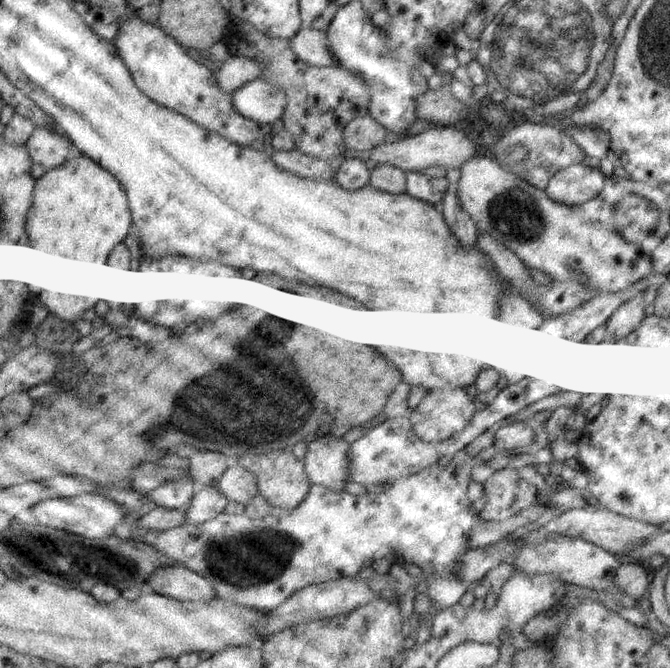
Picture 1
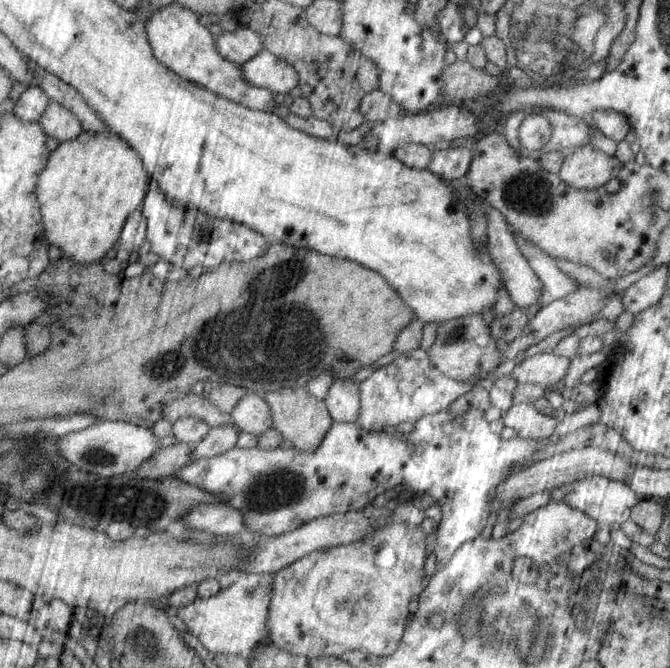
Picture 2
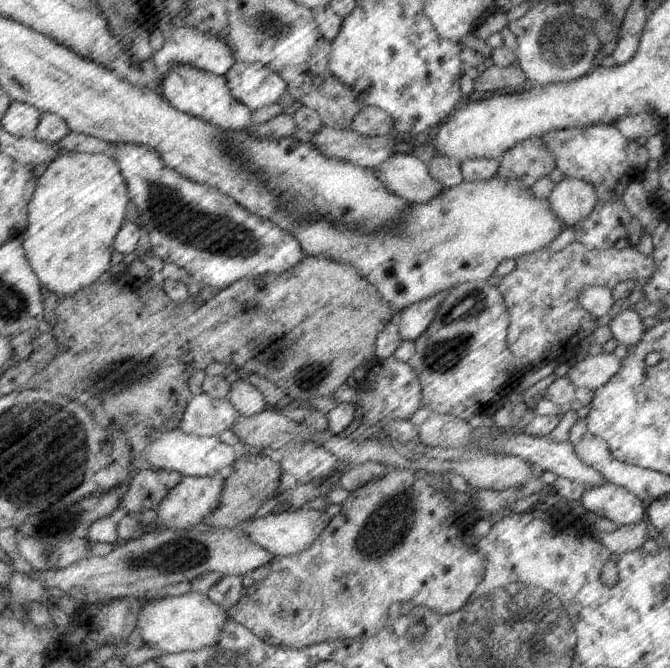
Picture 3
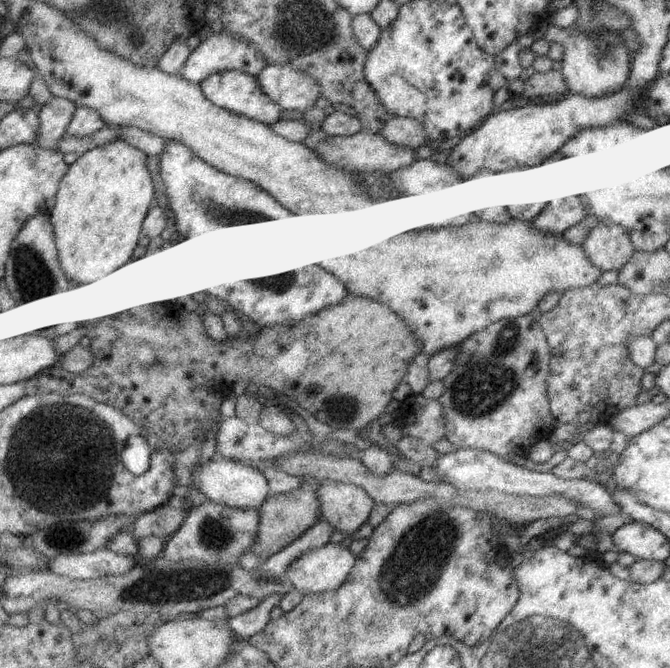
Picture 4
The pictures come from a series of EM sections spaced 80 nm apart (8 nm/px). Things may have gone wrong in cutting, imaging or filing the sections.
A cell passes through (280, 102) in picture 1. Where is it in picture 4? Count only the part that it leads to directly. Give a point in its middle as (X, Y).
(291, 88)

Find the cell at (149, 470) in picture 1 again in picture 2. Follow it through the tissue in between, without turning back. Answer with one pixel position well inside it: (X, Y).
(193, 406)

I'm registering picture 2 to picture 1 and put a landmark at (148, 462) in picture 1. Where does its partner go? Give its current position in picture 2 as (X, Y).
(166, 394)

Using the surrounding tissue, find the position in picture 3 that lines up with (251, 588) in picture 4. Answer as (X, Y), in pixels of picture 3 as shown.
(226, 558)

